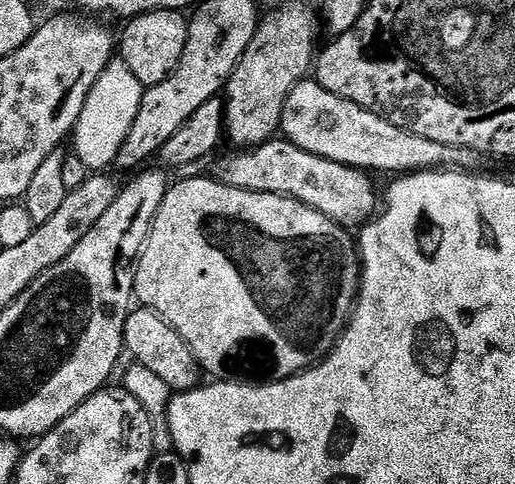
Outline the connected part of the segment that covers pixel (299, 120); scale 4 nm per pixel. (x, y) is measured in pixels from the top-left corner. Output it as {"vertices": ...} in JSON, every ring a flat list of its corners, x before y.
{"vertices":[[305,80,297,82,292,91,286,96,286,104,284,105,284,111,282,112,282,120,280,121,280,130,283,137,287,141,292,142,298,148,302,148,306,152,310,152,314,156,322,156,326,160,334,160,338,164,346,164,352,166,355,170,362,170,365,172,373,172,377,170,380,174,388,174,387,176,399,176,405,172,415,172,425,168,459,168,469,172,476,172,481,169,480,166,483,162,486,162,485,155,481,154,479,150,474,148,466,148,465,146,451,146,450,144,438,144,434,140,426,140,426,136,414,136,414,132,406,132,402,128,398,128,394,124,390,124,390,120,382,120,382,116,374,116,374,112,370,112,366,108,362,108,358,104,354,104,350,100,346,100,342,96,334,96,334,92,326,92,326,88,322,88,315,80]]}

